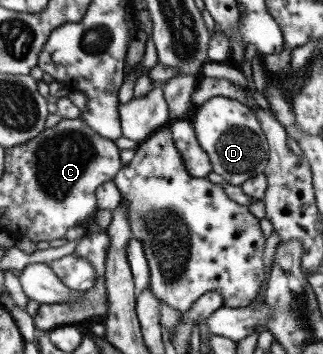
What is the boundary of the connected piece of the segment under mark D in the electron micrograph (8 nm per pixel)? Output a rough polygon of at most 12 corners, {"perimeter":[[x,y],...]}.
{"perimeter":[[215,96],[188,120],[211,171],[239,186],[268,143],[246,105]]}

